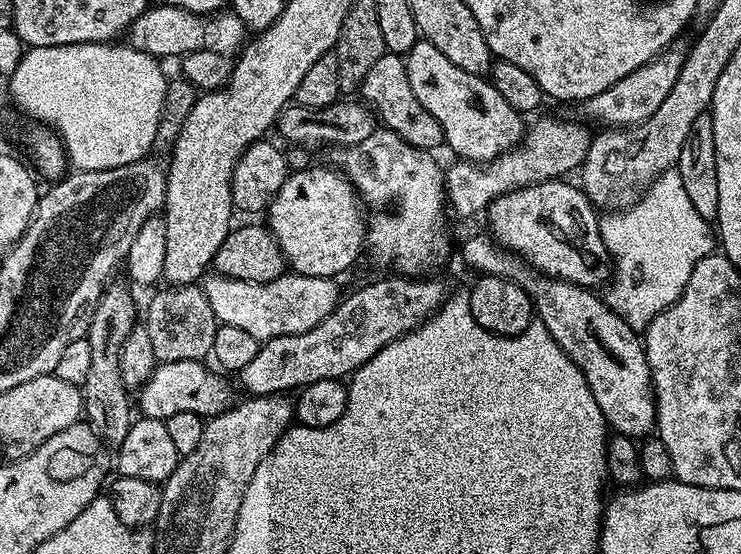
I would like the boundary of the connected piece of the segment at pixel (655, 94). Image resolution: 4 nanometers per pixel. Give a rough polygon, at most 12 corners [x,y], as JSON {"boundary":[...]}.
{"boundary":[[689,45],[646,66],[579,105],[605,129],[646,122],[674,90]]}

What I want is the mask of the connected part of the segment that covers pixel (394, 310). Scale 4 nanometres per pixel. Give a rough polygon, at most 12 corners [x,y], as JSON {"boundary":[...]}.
{"boundary":[[385,275],[314,330],[263,341],[249,397],[344,380],[425,324],[436,278]]}

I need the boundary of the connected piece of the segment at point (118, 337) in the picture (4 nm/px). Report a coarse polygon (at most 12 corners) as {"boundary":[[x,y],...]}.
{"boundary":[[119,282],[105,288],[86,337],[83,413],[114,448],[134,419],[120,374],[137,322]]}

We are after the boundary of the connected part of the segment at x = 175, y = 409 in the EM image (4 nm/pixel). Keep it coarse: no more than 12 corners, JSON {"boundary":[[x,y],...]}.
{"boundary":[[204,360],[157,363],[139,415],[221,416],[231,379]]}

